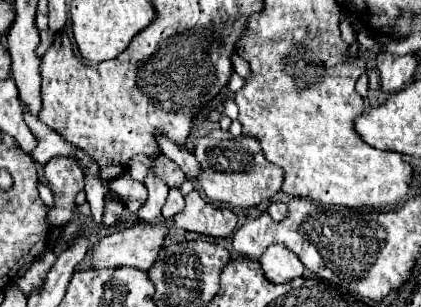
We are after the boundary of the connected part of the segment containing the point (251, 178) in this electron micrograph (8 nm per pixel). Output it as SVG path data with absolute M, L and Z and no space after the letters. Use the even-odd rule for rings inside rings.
M214 129L198 139L194 145L194 157L202 167L198 183L206 197L214 203L218 201L228 207L254 207L260 201L270 199L282 187L282 169L264 159L258 139L246 135L232 139L228 131Z

